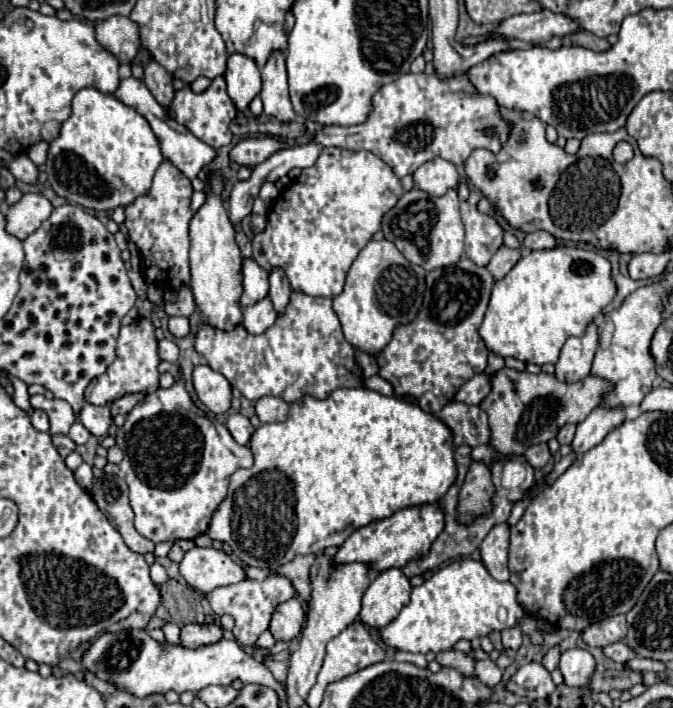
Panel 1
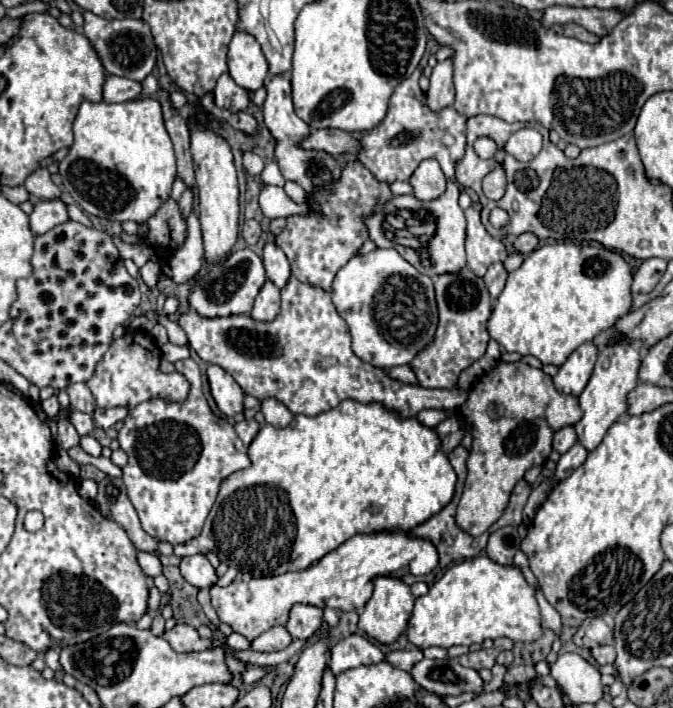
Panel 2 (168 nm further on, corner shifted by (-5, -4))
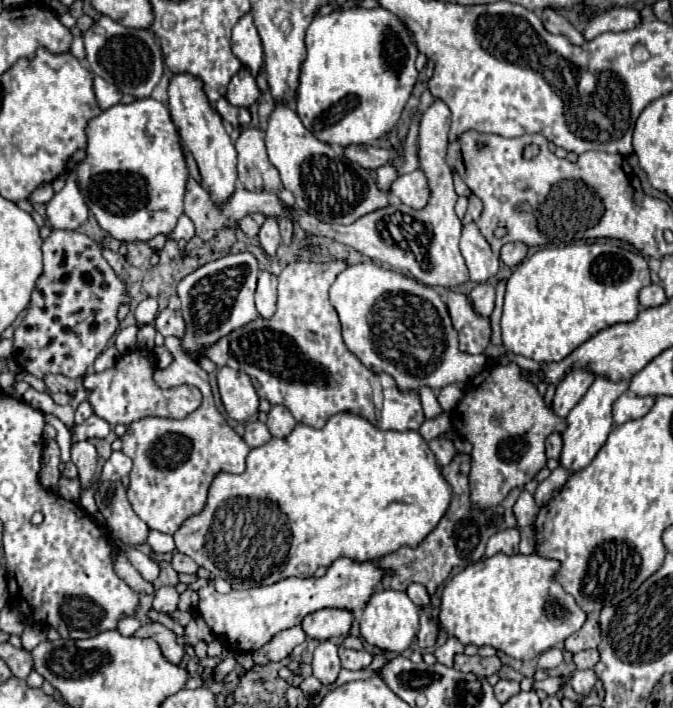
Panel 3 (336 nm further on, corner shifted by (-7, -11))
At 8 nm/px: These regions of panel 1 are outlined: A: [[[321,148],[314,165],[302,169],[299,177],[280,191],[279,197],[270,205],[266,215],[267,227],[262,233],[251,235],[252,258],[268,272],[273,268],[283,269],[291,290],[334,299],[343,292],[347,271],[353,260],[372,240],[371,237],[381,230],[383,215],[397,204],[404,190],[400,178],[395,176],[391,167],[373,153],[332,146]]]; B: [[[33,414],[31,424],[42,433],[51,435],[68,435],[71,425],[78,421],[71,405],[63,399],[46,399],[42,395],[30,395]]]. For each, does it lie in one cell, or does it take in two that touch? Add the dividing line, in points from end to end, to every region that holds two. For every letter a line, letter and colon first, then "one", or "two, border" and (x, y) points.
A: one
B: two, border (34, 409), (41, 408), (46, 413), (49, 432)

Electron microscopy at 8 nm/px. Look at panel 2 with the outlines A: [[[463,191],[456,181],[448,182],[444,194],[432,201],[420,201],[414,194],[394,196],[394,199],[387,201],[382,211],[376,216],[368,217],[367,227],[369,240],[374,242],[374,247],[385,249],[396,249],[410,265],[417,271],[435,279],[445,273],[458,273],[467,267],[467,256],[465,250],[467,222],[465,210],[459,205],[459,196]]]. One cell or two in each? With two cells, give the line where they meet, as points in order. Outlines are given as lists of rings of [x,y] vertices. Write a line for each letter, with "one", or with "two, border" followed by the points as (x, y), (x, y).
A: one

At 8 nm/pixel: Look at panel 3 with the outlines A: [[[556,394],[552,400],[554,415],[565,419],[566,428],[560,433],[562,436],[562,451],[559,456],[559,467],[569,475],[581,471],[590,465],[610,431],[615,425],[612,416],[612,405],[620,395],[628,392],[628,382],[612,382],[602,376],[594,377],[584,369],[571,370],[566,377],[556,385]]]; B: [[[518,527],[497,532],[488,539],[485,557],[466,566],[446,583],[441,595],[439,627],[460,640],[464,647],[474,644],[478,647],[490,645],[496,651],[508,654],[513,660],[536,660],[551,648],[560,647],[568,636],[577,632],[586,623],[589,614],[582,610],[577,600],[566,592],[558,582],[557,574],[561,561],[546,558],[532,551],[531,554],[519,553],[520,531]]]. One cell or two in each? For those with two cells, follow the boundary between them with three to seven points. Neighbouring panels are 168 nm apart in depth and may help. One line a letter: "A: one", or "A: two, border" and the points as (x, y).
A: two, border (595, 377), (584, 395), (567, 413), (565, 419)
B: two, border (518, 553), (508, 554), (500, 551), (485, 557)

